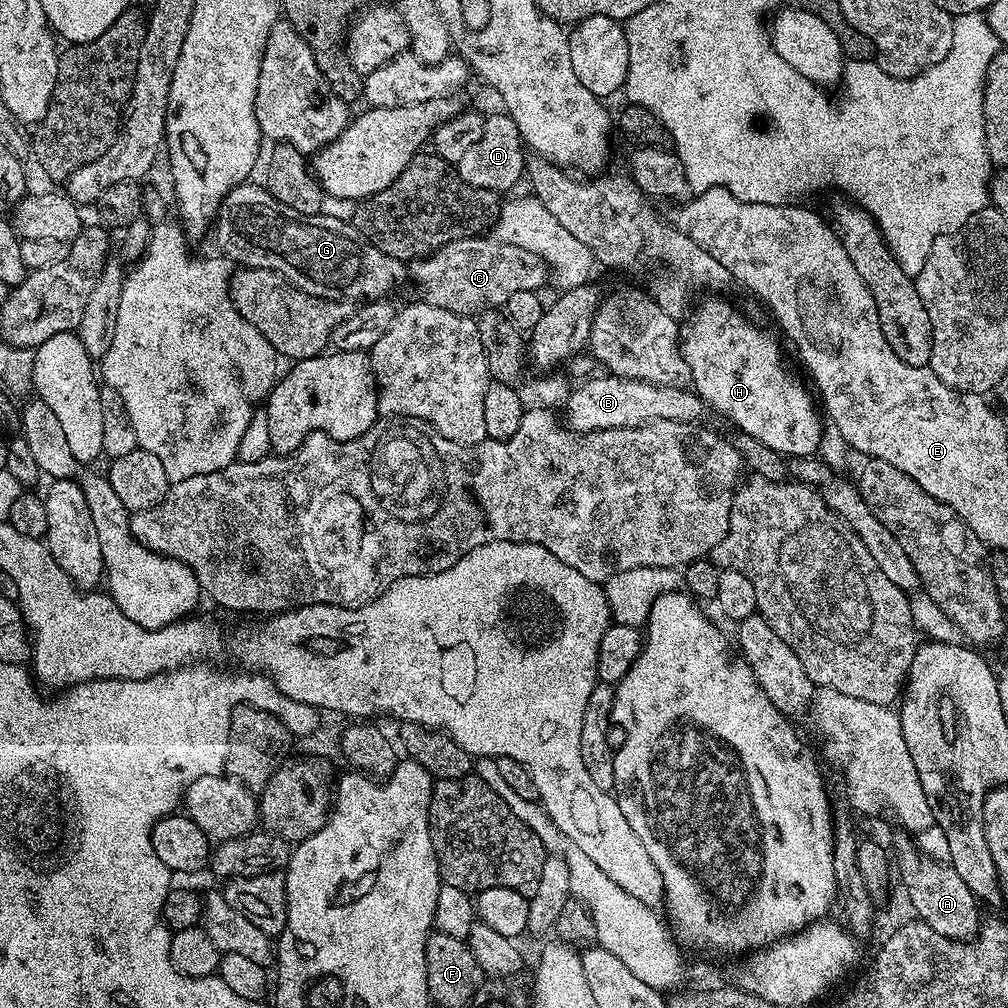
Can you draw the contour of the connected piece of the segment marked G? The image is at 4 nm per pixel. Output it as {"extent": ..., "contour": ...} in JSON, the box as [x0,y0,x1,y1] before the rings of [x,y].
{"extent":[214,182,406,302],"contour":[[[245,182],[239,184],[237,188],[231,188],[220,204],[220,211],[217,212],[214,221],[216,244],[225,252],[221,253],[233,265],[245,268],[265,268],[271,272],[277,272],[298,290],[317,296],[320,300],[337,302],[378,300],[392,294],[388,292],[394,291],[396,284],[403,282],[404,276],[406,280],[405,265],[365,240],[355,223],[348,221],[347,224],[346,221],[339,220],[336,216],[328,216],[328,214],[303,216],[272,197],[264,186],[252,183]]]}

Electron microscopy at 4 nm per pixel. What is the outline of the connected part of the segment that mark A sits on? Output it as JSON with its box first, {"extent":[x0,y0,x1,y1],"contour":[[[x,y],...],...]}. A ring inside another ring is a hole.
{"extent":[894,834,982,941],"contour":[[[900,834],[894,848],[894,868],[898,873],[898,880],[904,883],[908,891],[908,900],[917,917],[929,924],[938,934],[951,940],[969,941],[980,931],[982,917],[980,908],[976,905],[976,896],[965,877],[960,876],[952,869],[952,865],[939,860],[931,860],[920,851],[909,837]],[[900,872],[900,876],[899,876]]]}

